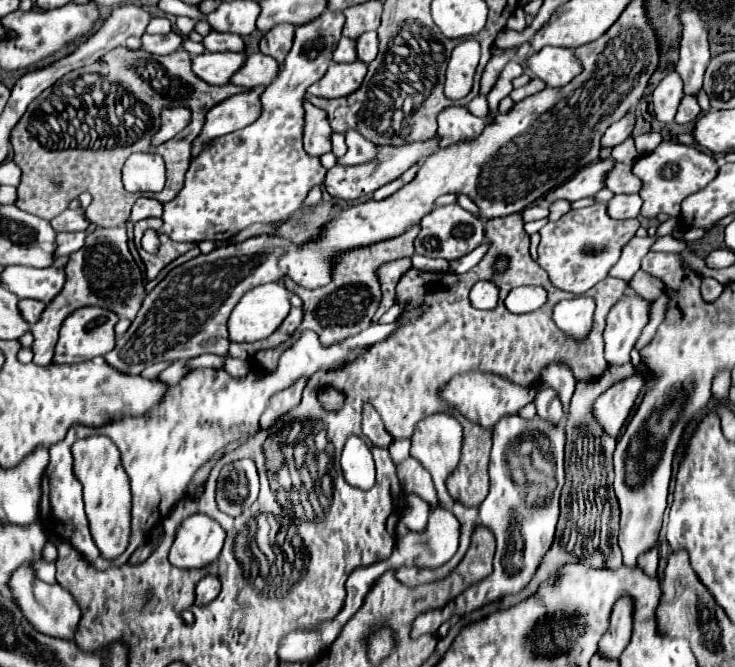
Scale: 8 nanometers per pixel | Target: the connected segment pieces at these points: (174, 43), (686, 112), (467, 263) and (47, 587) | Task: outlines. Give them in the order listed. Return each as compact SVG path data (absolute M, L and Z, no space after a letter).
M171 30L165 36L145 34L141 40L143 40L143 44L141 44L143 50L147 50L151 54L169 54L169 52L175 52L177 48L181 48L183 36L177 30Z
M685 94L681 98L681 104L679 104L679 110L677 110L677 116L675 116L675 122L677 124L687 124L687 122L695 122L697 116L699 116L701 108L697 104L697 98L693 94Z
M483 242L469 254L451 261L451 267L449 267L449 270L451 268L451 271L455 272L456 274L463 274L465 272L468 272L471 268L480 262L481 258L483 258L488 249L489 243Z
M23 564L21 568L17 568L9 582L9 596L11 600L15 600L15 604L21 608L23 616L31 622L33 628L37 628L39 632L47 634L47 636L59 636L63 640L73 640L75 636L75 628L79 624L79 606L75 604L73 596L61 588L59 584L45 584L35 576L35 568L31 564Z

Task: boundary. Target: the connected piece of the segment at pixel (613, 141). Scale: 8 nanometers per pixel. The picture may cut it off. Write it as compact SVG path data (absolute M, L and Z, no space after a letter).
M627 114L623 116L623 120L617 120L615 124L611 124L607 128L607 132L603 134L603 144L601 146L617 146L623 140L627 140L635 128L635 114Z

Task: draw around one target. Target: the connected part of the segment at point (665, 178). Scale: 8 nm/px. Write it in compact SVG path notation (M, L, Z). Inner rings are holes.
M663 140L651 154L639 158L633 166L635 176L643 180L643 192L641 192L641 216L643 218L657 218L659 214L669 214L671 218L677 218L681 214L681 202L703 190L715 176L717 176L717 162L713 156L699 152L693 146L685 146L673 140Z

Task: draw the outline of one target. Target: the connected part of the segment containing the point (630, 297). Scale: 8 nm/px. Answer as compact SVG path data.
M627 292L607 314L605 328L605 358L609 364L625 364L631 360L631 350L649 322L651 302L635 292Z

